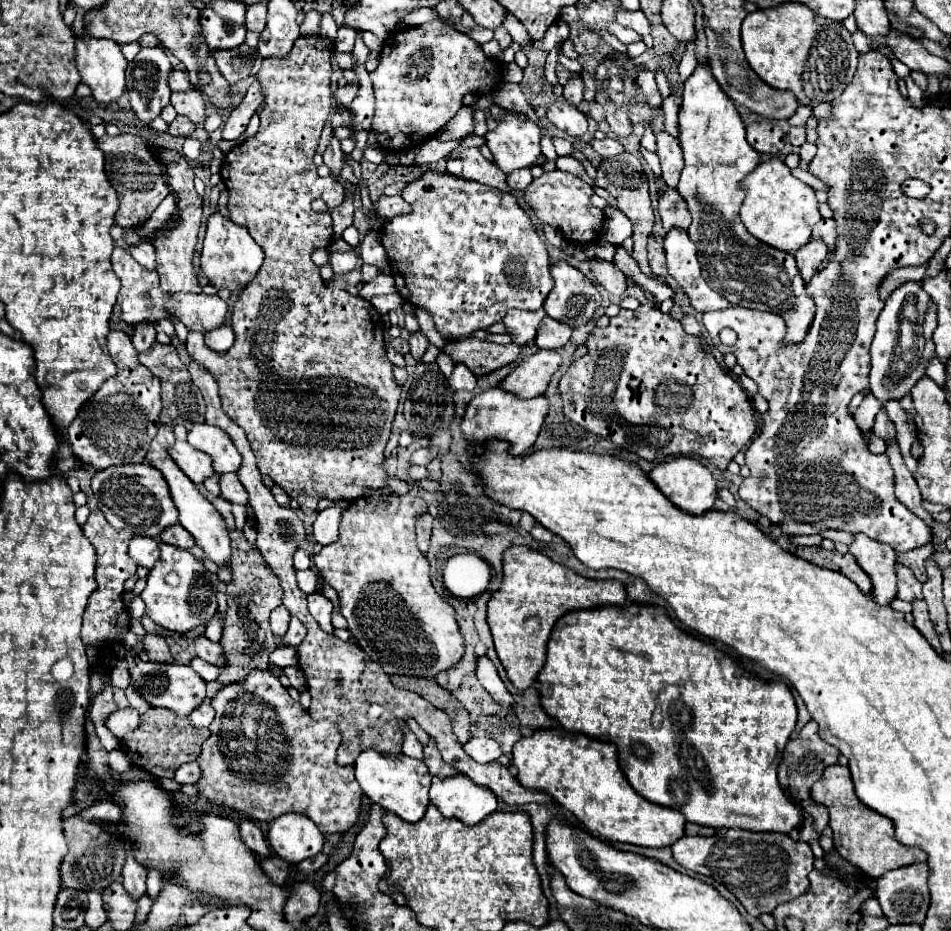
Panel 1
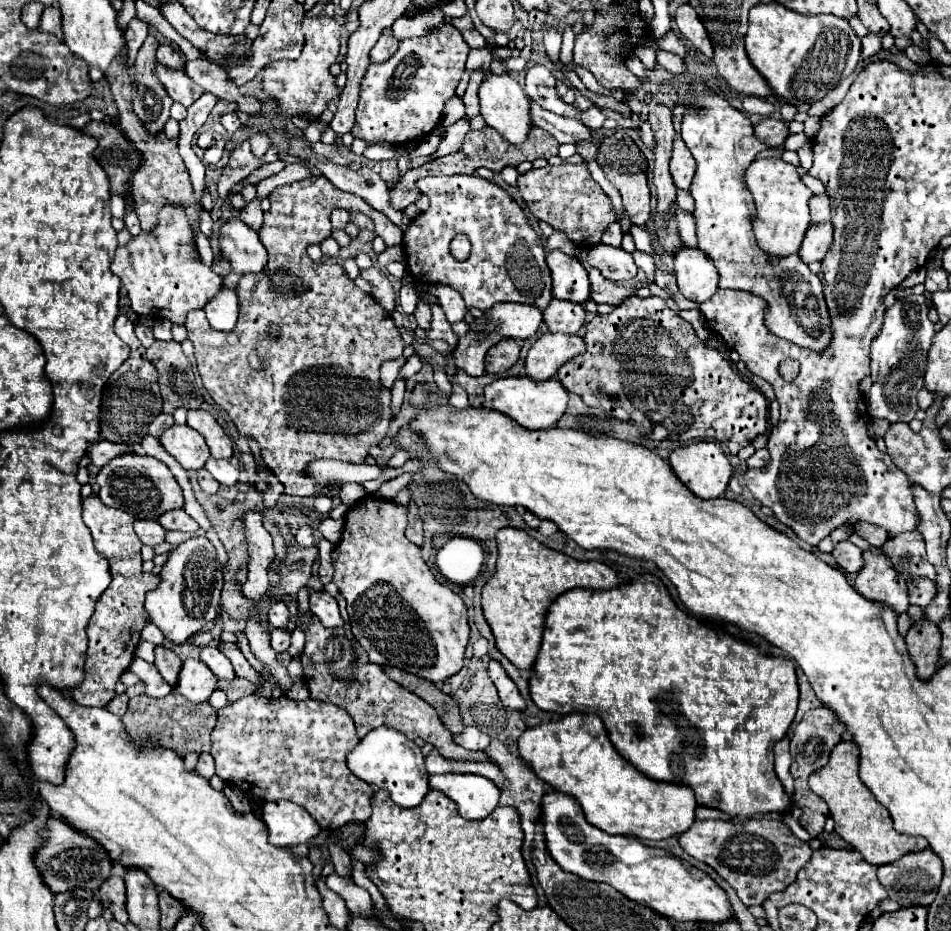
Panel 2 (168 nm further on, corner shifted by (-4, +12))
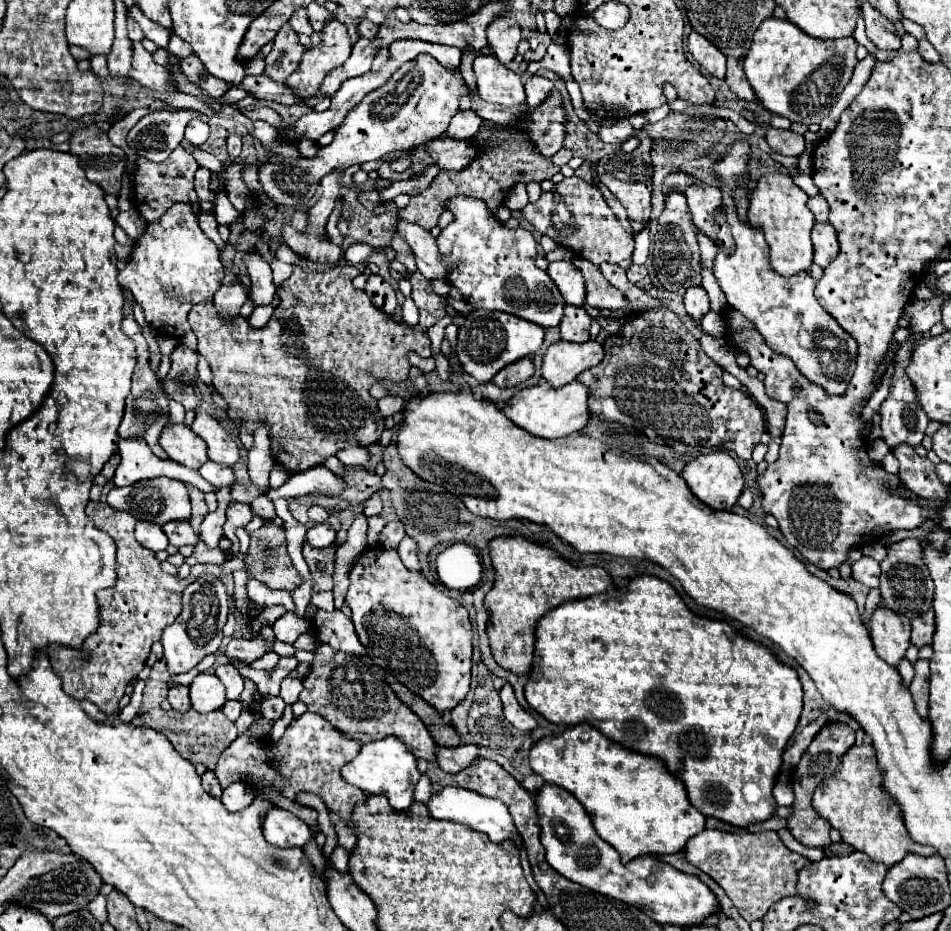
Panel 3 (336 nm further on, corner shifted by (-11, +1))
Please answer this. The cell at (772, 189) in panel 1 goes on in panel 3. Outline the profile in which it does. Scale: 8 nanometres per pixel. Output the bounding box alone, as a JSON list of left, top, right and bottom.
[748,172,814,276]

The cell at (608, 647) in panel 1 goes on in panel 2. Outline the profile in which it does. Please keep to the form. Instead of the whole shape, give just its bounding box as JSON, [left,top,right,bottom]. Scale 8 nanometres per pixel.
[529,575,799,819]

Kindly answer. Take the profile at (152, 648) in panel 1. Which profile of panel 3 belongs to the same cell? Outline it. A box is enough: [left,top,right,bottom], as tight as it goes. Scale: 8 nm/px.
[168,686,190,712]

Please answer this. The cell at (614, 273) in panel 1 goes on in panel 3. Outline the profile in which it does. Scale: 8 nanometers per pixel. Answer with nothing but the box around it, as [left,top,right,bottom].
[626,264,646,284]

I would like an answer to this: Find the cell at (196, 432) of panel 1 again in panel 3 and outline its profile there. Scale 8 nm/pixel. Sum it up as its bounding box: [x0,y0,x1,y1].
[190,412,238,466]

